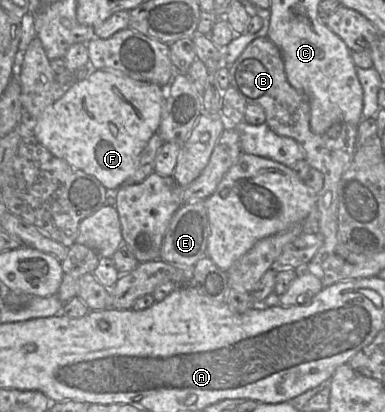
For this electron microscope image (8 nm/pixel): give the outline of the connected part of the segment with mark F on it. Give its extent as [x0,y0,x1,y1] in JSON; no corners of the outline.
[32,69,165,189]

